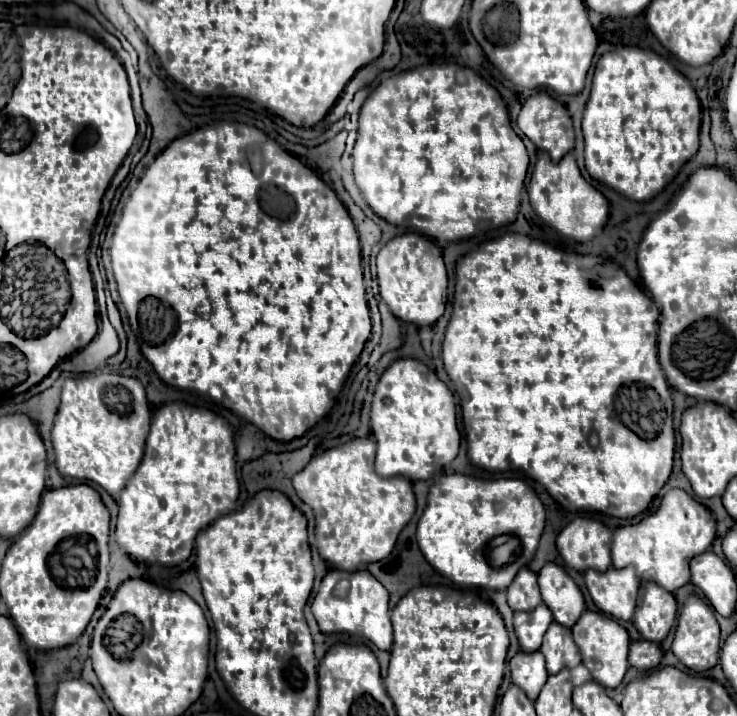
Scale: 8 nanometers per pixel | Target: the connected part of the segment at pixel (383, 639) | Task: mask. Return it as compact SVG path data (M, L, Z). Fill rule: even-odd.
M330 570L322 584L320 590L312 602L312 614L318 620L318 626L324 634L338 634L338 632L348 632L348 634L356 634L360 632L360 636L368 638L376 648L380 650L388 650L392 646L392 622L388 620L389 609L389 593L368 570L360 570L360 572L342 572L342 570Z

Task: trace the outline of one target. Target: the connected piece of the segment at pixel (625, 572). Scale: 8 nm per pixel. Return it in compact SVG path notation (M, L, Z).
M632 566L628 568L608 568L606 572L598 572L598 570L586 570L584 572L584 580L586 580L586 586L588 586L588 592L594 600L594 604L604 612L604 614L610 614L618 620L630 620L632 614L634 614L634 608L636 608L636 596L638 596L638 586L640 586L640 580L636 578L636 572Z

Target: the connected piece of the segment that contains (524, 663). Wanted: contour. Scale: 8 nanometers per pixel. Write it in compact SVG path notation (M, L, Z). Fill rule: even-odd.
M518 652L510 660L510 672L512 672L512 682L520 686L520 690L526 692L530 700L536 700L546 678L546 666L544 666L544 656L540 652Z

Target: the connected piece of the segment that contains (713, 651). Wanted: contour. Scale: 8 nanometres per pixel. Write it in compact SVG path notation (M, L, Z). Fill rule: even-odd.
M690 596L680 612L678 618L678 628L674 632L674 642L672 642L672 652L674 656L690 670L694 672L704 672L716 666L718 662L718 652L720 652L720 628L714 618L714 610L702 602L698 596Z

